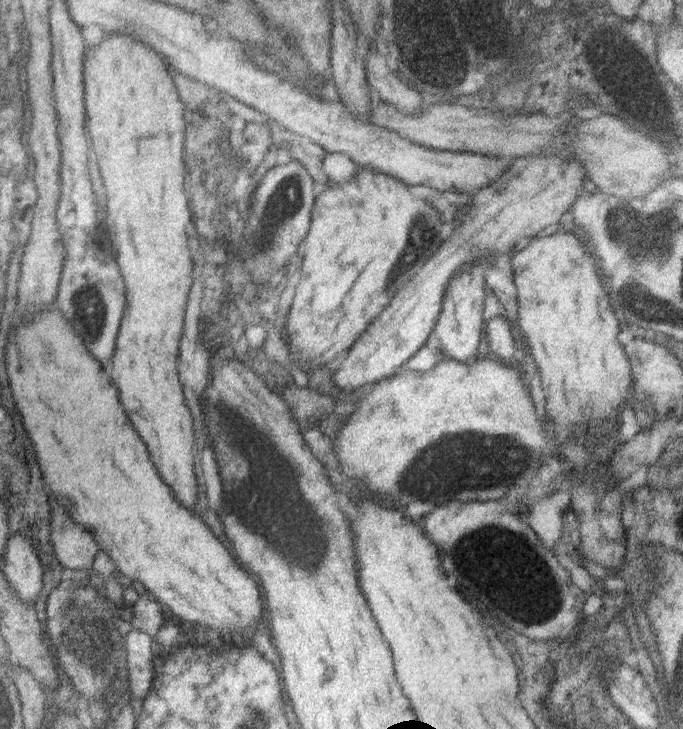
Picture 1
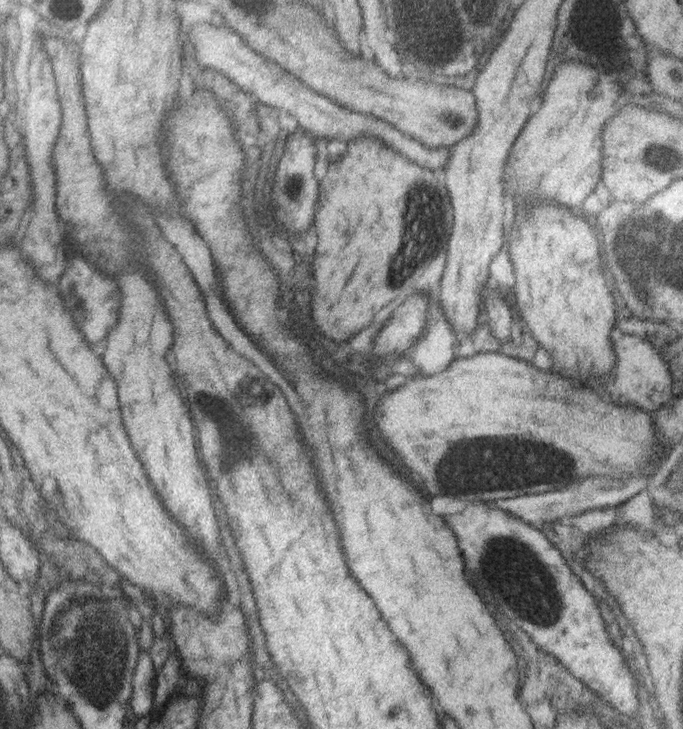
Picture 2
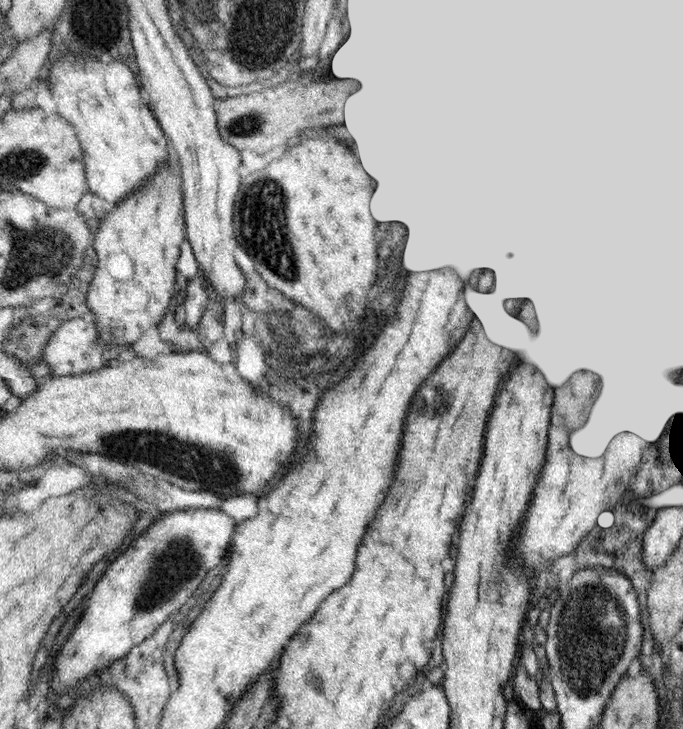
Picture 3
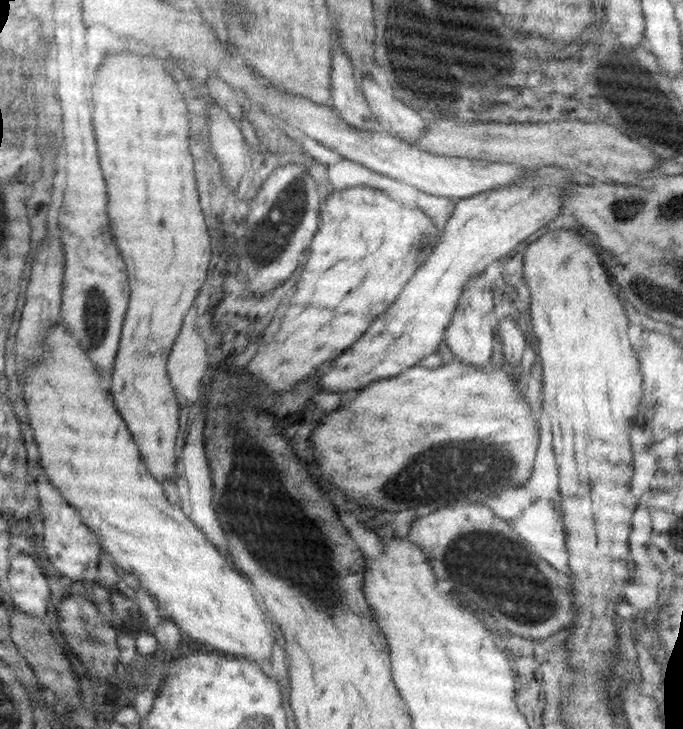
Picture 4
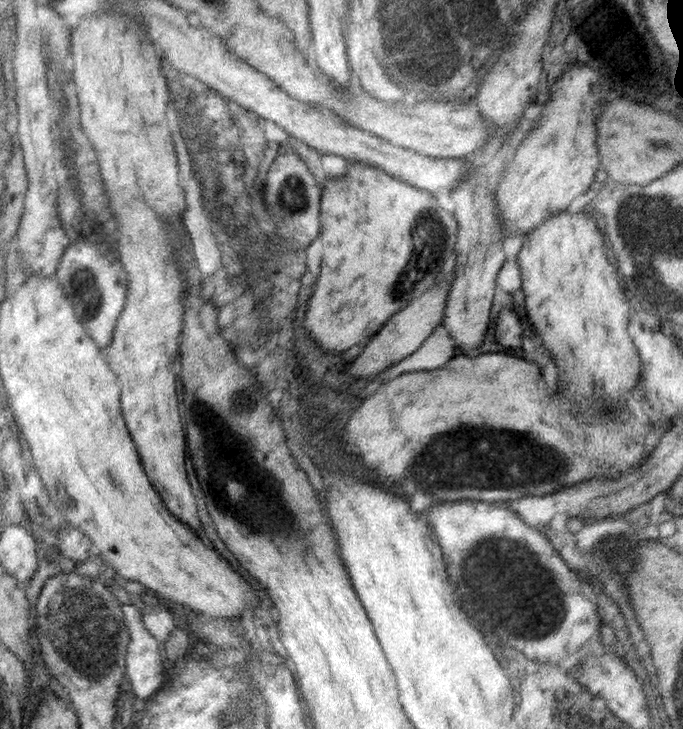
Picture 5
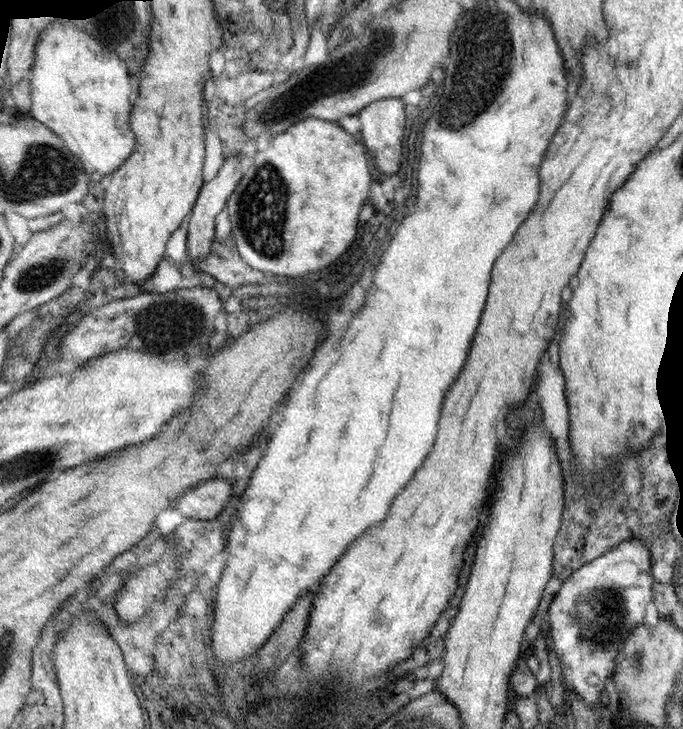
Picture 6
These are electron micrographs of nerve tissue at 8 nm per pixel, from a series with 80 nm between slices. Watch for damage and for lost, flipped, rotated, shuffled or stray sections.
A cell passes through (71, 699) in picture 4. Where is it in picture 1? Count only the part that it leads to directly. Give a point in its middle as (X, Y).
(17, 621)

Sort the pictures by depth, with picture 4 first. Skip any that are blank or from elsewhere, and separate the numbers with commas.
4, 1, 5, 2, 3, 6

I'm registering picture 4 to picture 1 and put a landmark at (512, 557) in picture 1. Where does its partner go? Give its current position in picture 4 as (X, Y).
(511, 563)

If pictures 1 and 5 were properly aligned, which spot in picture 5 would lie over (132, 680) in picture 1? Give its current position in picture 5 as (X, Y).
(135, 679)

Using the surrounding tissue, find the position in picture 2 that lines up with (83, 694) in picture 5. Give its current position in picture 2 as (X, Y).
(92, 715)

